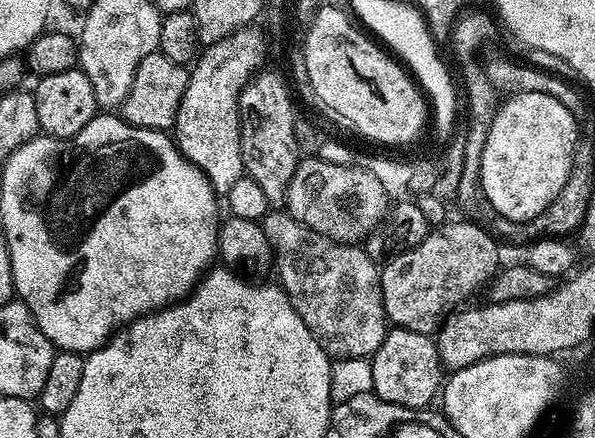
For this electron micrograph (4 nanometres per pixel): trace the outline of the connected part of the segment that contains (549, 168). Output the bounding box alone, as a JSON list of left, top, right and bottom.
[480,92,579,223]

